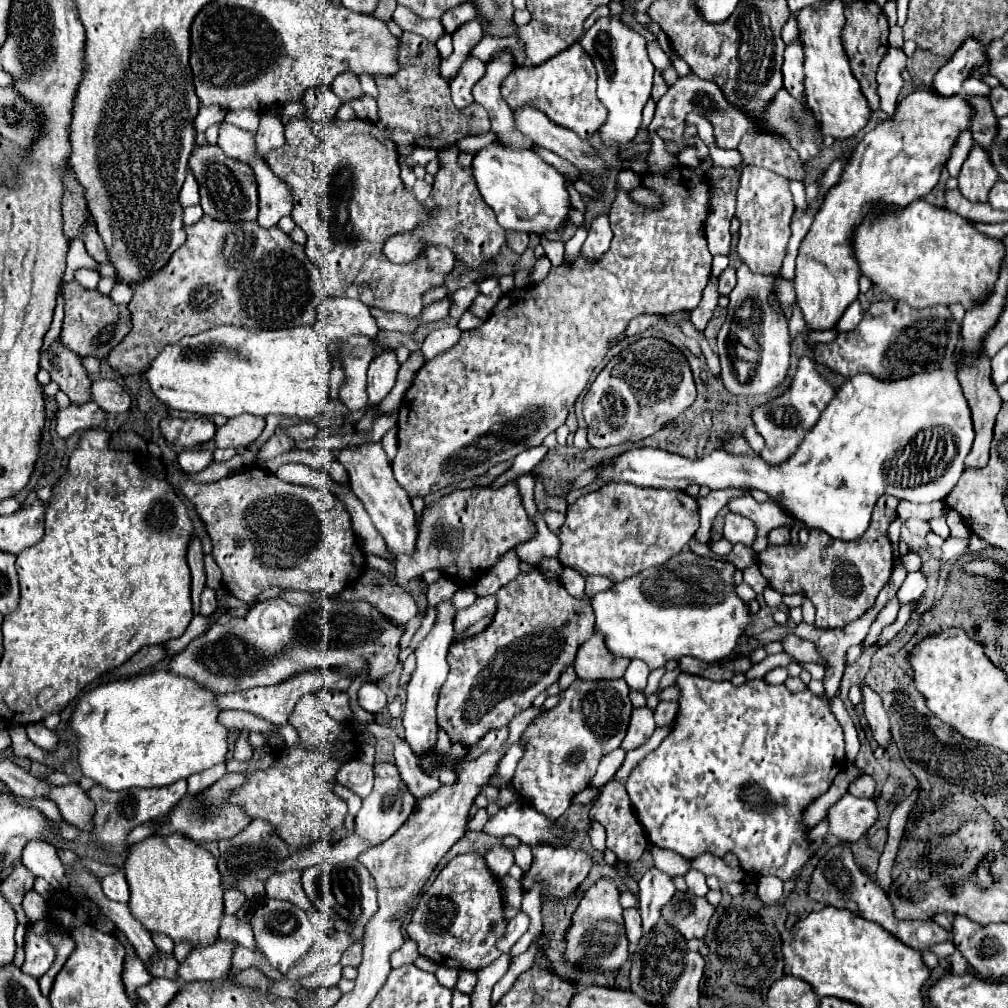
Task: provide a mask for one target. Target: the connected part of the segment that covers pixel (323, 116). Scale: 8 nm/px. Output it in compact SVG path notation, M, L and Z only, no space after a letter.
M320 89L320 91L306 91L302 97L302 105L306 119L330 123L336 117L336 111L342 103L340 99L336 99L334 91Z

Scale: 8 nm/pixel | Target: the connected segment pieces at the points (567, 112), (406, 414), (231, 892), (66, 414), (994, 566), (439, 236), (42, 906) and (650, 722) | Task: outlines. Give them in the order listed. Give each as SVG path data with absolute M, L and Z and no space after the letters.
M580 43L568 47L564 55L556 55L556 59L548 59L548 63L516 65L502 83L502 97L512 111L530 105L542 111L552 123L574 131L582 139L590 139L604 125L608 113L596 97L594 63L580 47Z
M676 166L663 172L647 171L642 177L644 187L664 197L662 211L636 205L626 191L616 193L612 205L614 237L600 261L586 263L578 255L572 267L562 263L552 269L544 283L506 293L478 329L464 331L452 349L424 363L398 411L398 453L392 461L394 477L410 499L426 497L448 485L484 475L496 463L514 459L524 449L542 445L544 437L566 421L568 409L576 403L576 397L590 383L594 369L602 363L608 341L624 341L624 329L630 319L644 313L670 315L698 307L711 277L712 255L706 249L702 229L710 197L706 179L694 182L681 171L683 167Z
M228 889L224 893L224 913L226 915L234 915L234 911L238 911L246 901L246 895L236 891L236 889Z
M94 401L84 403L84 405L70 405L66 409L58 411L58 423L56 423L56 431L60 437L70 437L72 433L80 431L80 429L92 429L92 427L100 427L102 423L106 423L108 415L106 411L102 411Z
M972 561L968 563L966 571L976 573L976 575L988 575L990 579L996 579L996 577L1004 577L1006 569L994 561Z
M444 147L438 151L440 167L434 175L434 191L432 199L436 201L438 209L430 211L430 223L424 227L418 227L412 233L400 233L388 239L384 245L384 255L392 263L410 263L416 255L420 255L420 249L424 249L424 241L446 245L454 251L456 259L466 263L468 267L482 267L488 261L492 261L500 247L504 245L504 229L496 223L496 217L488 207L484 207L484 199L480 199L480 191L476 191L476 181L472 179L472 167L462 167L458 159L460 149Z
M28 891L24 895L24 901L22 901L22 907L24 907L24 913L28 919L34 921L40 921L48 915L48 901L44 897L40 897L36 891Z
M648 707L634 709L634 711L632 711L632 717L630 717L628 733L626 733L624 743L622 743L622 749L624 749L624 751L630 751L630 749L640 747L640 745L654 733L654 729L656 729L654 711L648 709Z

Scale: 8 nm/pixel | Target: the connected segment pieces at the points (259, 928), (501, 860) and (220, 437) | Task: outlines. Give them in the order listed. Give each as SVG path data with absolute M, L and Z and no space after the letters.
M266 897L264 903L254 911L250 925L254 931L254 941L258 951L266 957L270 967L278 969L280 973L286 973L304 953L308 953L312 943L316 943L316 931L308 921L306 913L300 907L292 905L290 901Z
M498 843L498 845L490 847L490 849L484 853L484 861L486 861L488 871L490 871L496 879L502 879L502 877L508 873L508 869L512 867L514 857L512 857L512 851L510 851L510 849L506 849L506 847L502 847L502 845Z
M254 415L232 417L226 421L226 425L216 429L214 443L218 449L226 449L226 447L242 449L242 447L250 445L252 441L256 441L260 437L262 429L264 429L262 417L254 417Z

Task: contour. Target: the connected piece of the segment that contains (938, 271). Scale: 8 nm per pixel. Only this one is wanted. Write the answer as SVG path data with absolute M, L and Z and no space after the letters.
M916 199L904 209L890 209L882 213L868 213L862 225L854 233L854 255L860 263L862 273L892 299L902 299L914 309L934 307L934 305L952 305L962 303L966 311L974 305L988 299L994 291L994 283L1000 275L1002 259L1004 259L1004 243L980 233L970 221L964 217L934 207L924 199Z

